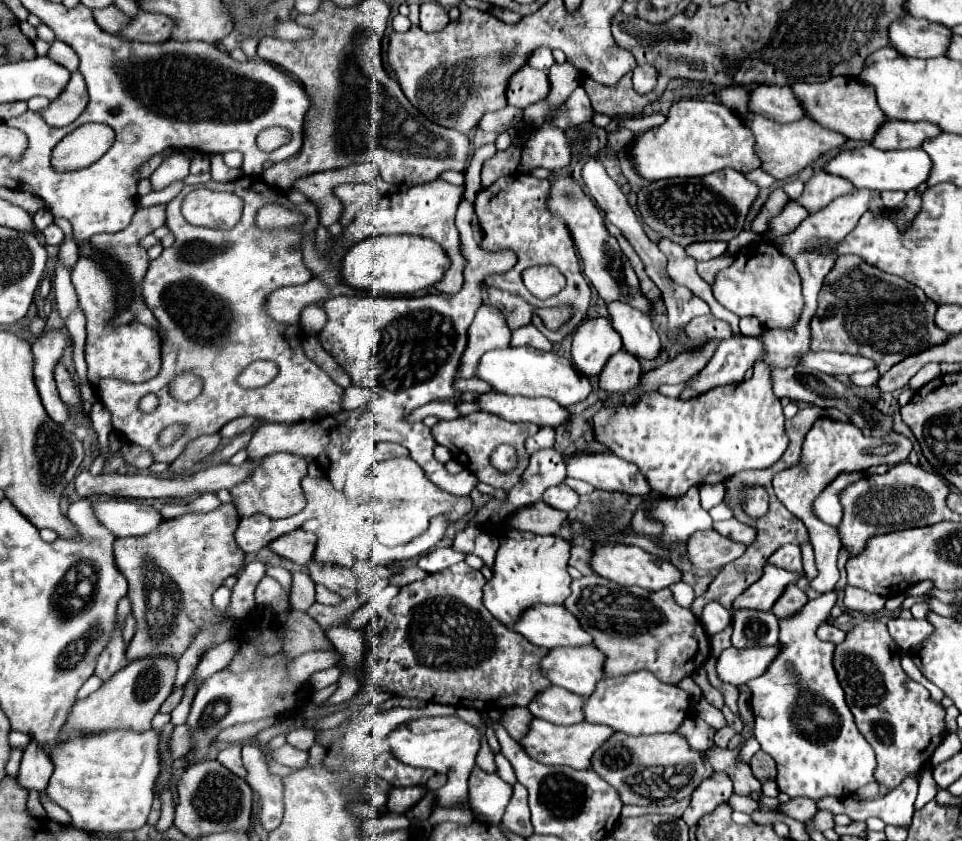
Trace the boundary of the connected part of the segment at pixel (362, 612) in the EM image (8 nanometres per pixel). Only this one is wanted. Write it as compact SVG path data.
M365 605L365 607L361 607L361 609L357 609L351 617L349 617L349 627L353 627L353 629L363 629L367 623L369 623L369 619L371 619L371 609Z

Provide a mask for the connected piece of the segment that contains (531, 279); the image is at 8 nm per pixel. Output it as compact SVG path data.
M537 265L523 271L523 283L535 297L547 299L563 289L565 279L557 269L549 265Z

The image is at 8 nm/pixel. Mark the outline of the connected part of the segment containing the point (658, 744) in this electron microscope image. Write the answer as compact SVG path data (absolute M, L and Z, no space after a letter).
M615 733L595 751L591 769L619 793L625 805L673 805L693 793L695 787L713 773L705 753L693 751L677 733L639 737Z

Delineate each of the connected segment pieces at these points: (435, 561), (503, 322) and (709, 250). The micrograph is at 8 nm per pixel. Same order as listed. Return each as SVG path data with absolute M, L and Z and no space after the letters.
M449 545L449 547L435 547L429 553L421 555L417 565L423 571L427 571L427 569L439 569L441 571L449 565L455 565L455 563L463 561L463 559L465 559L465 553L459 553L457 549L451 549L451 545Z
M481 305L467 333L467 349L463 351L459 363L459 377L469 379L485 351L507 347L509 341L511 331L507 329L507 319L503 313L499 313L499 309L491 309L491 305Z
M703 241L703 243L695 243L695 245L687 245L685 251L695 261L707 261L707 259L723 255L727 251L727 243L723 243L723 241Z

